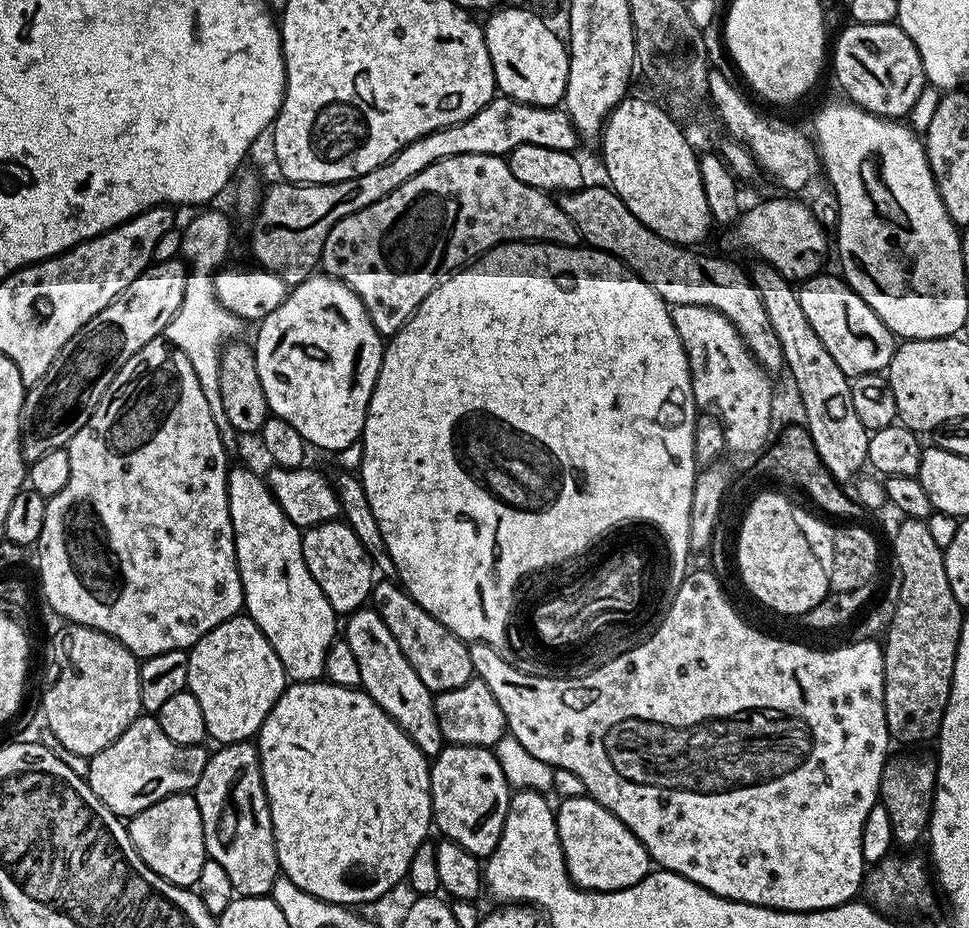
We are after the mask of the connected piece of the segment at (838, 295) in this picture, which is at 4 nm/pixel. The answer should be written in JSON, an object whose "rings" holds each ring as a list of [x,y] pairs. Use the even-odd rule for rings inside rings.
{"rings":[[[817,274],[807,277],[799,285],[798,293],[802,311],[806,314],[806,319],[813,326],[815,333],[818,334],[819,338],[822,338],[822,343],[830,352],[830,357],[834,358],[845,375],[849,378],[855,378],[871,372],[883,373],[889,362],[892,361],[892,356],[896,353],[897,337],[885,326],[882,318],[878,318],[878,314],[874,314],[871,306],[839,275],[836,276]]]}

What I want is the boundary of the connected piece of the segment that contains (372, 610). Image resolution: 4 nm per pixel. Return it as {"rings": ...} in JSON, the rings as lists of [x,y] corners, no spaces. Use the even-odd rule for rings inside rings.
{"rings":[[[360,606],[352,614],[353,616],[348,620],[346,639],[350,650],[354,650],[354,658],[358,658],[358,670],[363,691],[367,692],[369,698],[429,757],[435,758],[443,748],[446,749],[437,760],[434,760],[428,773],[432,791],[432,819],[435,831],[440,831],[439,835],[443,839],[453,840],[455,844],[462,846],[477,858],[491,856],[502,838],[508,804],[513,798],[506,774],[502,774],[502,766],[498,766],[495,751],[491,747],[478,744],[448,744],[446,747],[444,735],[438,726],[433,689],[424,685],[422,678],[418,678],[417,665],[411,664],[406,658],[404,649],[398,646],[396,633],[390,630],[390,626],[382,619],[375,607]]]}

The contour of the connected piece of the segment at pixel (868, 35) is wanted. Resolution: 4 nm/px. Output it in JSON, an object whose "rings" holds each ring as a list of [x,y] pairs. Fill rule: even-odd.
{"rings":[[[849,23],[837,33],[836,38],[834,56],[832,58],[831,55],[830,60],[831,63],[833,60],[834,72],[848,94],[847,99],[873,115],[882,115],[895,120],[907,117],[928,83],[921,55],[918,54],[913,40],[902,30],[899,23],[886,26]]]}

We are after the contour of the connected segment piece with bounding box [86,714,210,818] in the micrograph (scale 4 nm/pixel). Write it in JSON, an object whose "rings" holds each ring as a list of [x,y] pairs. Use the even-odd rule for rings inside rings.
{"rings":[[[141,714],[109,748],[91,757],[92,769],[86,772],[86,779],[105,808],[109,808],[114,815],[121,818],[131,818],[142,810],[154,806],[154,802],[162,798],[187,793],[190,788],[188,772],[192,772],[193,781],[200,780],[204,767],[210,762],[210,752],[206,749],[204,746],[183,748],[170,742],[170,738],[162,734],[155,715]],[[154,756],[156,756],[156,772],[138,772],[138,776],[116,776],[118,772],[124,774],[130,768],[132,770],[144,768],[148,762],[152,762]],[[144,782],[146,786],[142,786]]]}

